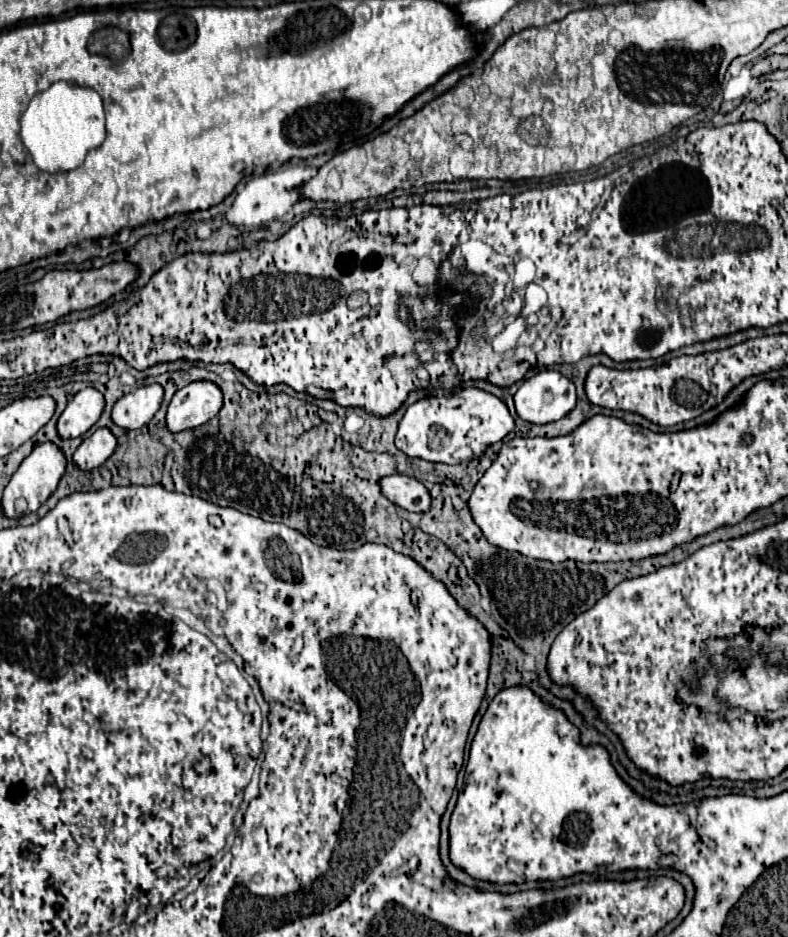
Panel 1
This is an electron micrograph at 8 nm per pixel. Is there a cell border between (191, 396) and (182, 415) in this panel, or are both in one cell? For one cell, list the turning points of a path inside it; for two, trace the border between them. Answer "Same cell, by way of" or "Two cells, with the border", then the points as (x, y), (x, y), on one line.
Same cell, by way of (190, 405)

